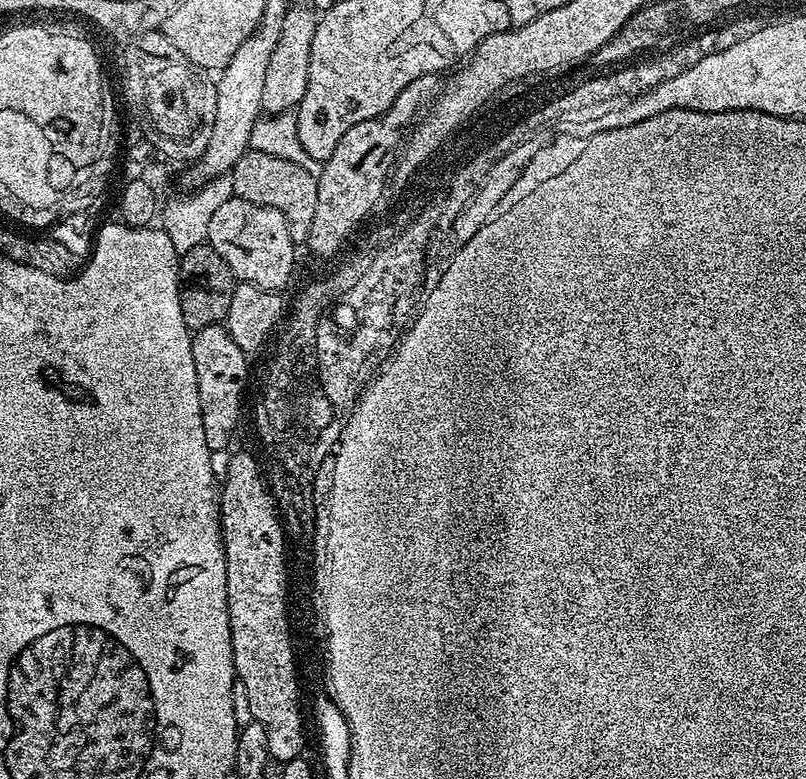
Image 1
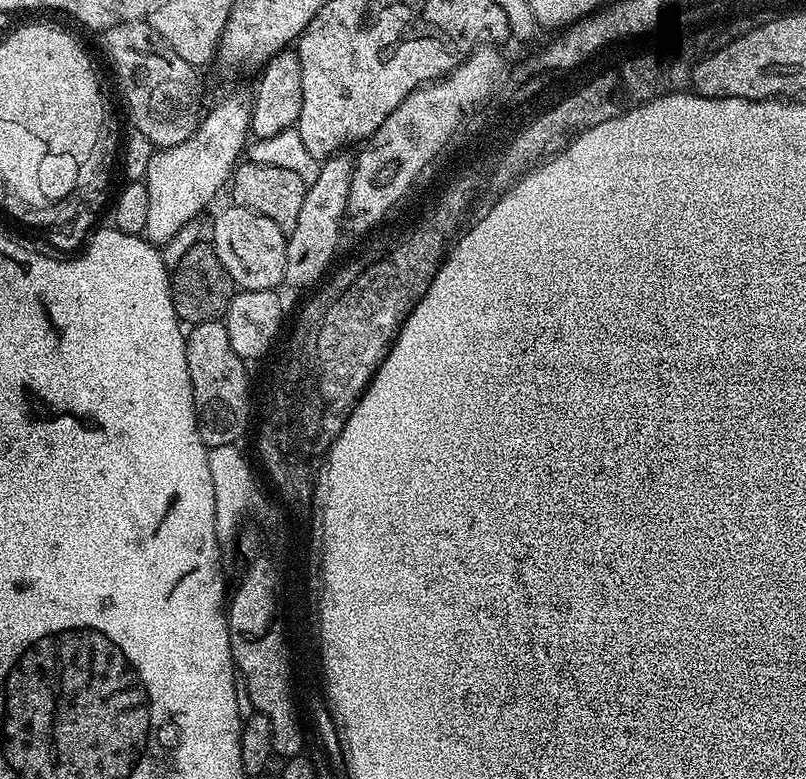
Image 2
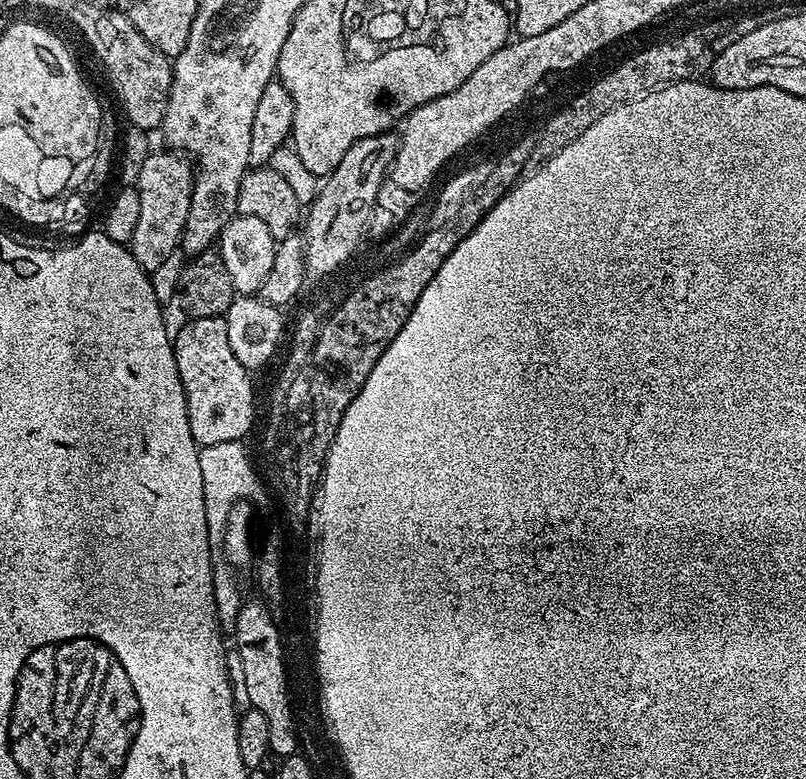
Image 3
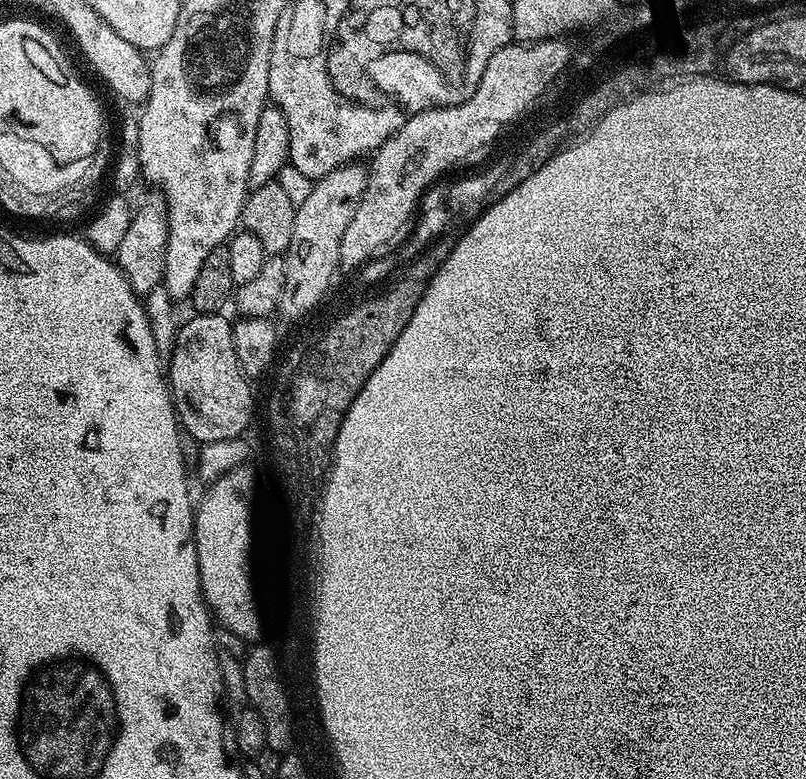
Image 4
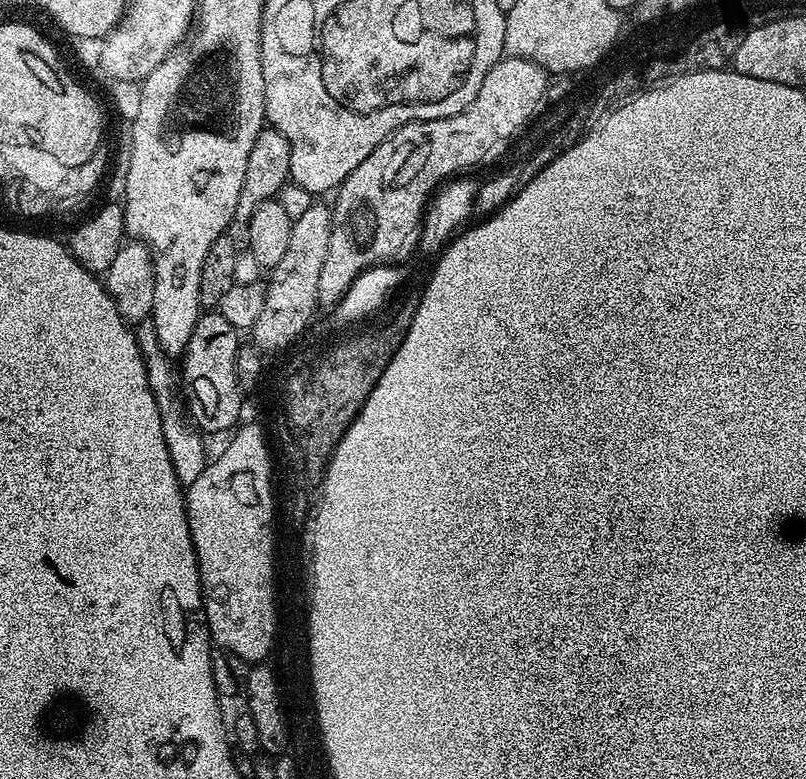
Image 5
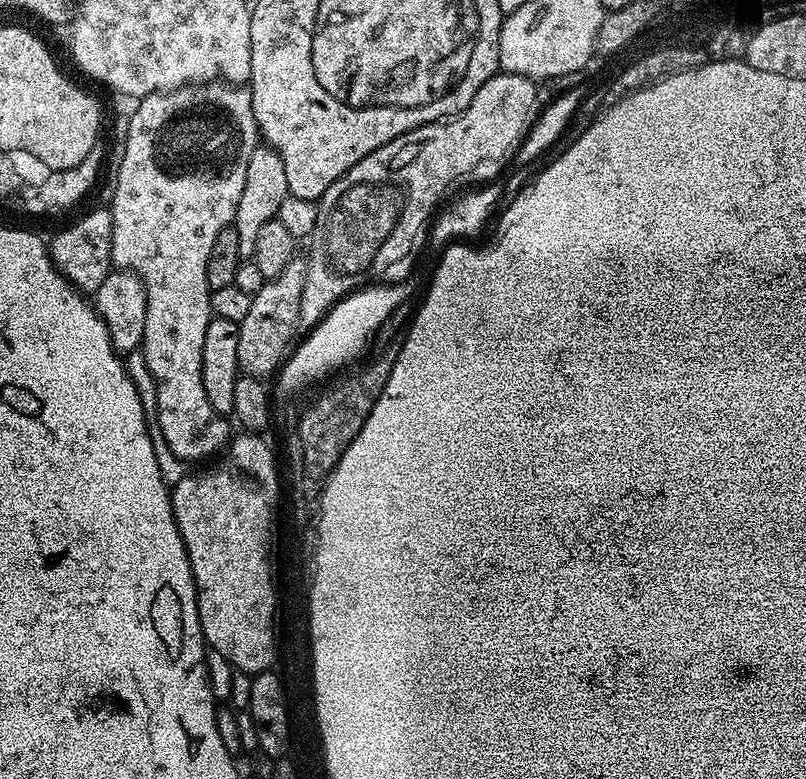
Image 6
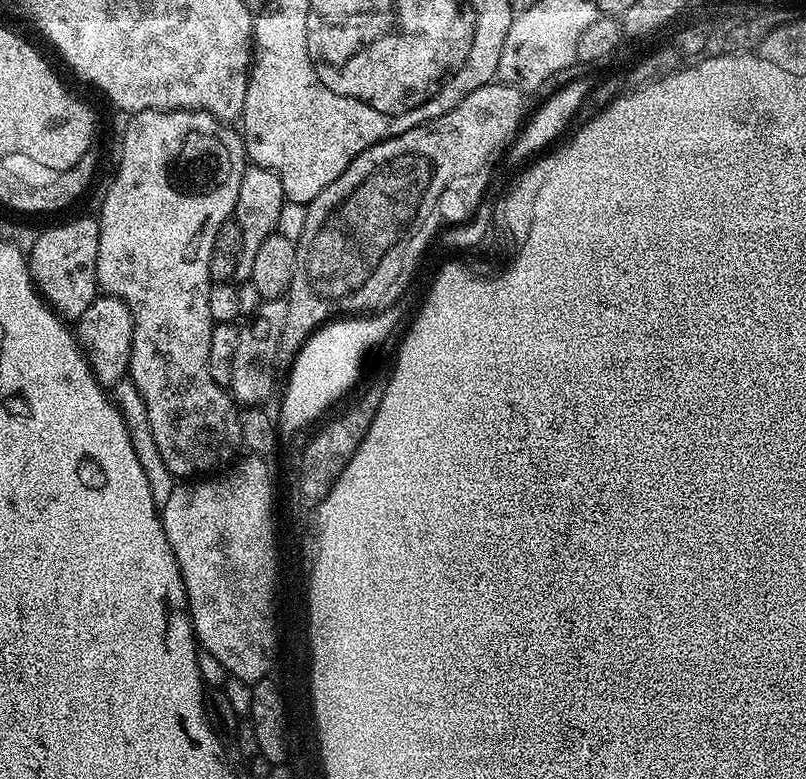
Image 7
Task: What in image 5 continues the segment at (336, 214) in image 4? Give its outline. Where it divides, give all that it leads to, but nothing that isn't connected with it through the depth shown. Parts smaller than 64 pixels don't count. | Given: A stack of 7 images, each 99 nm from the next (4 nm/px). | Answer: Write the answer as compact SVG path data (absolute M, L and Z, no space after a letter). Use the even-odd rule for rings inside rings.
M313 202L302 218L292 221L288 249L281 259L280 268L271 269L271 277L266 280L264 289L266 302L262 305L262 314L250 329L251 343L261 353L291 349L291 344L311 322L312 315L318 309L318 274L322 274L322 262L326 262L326 246L330 246L331 229L332 210L327 203Z

